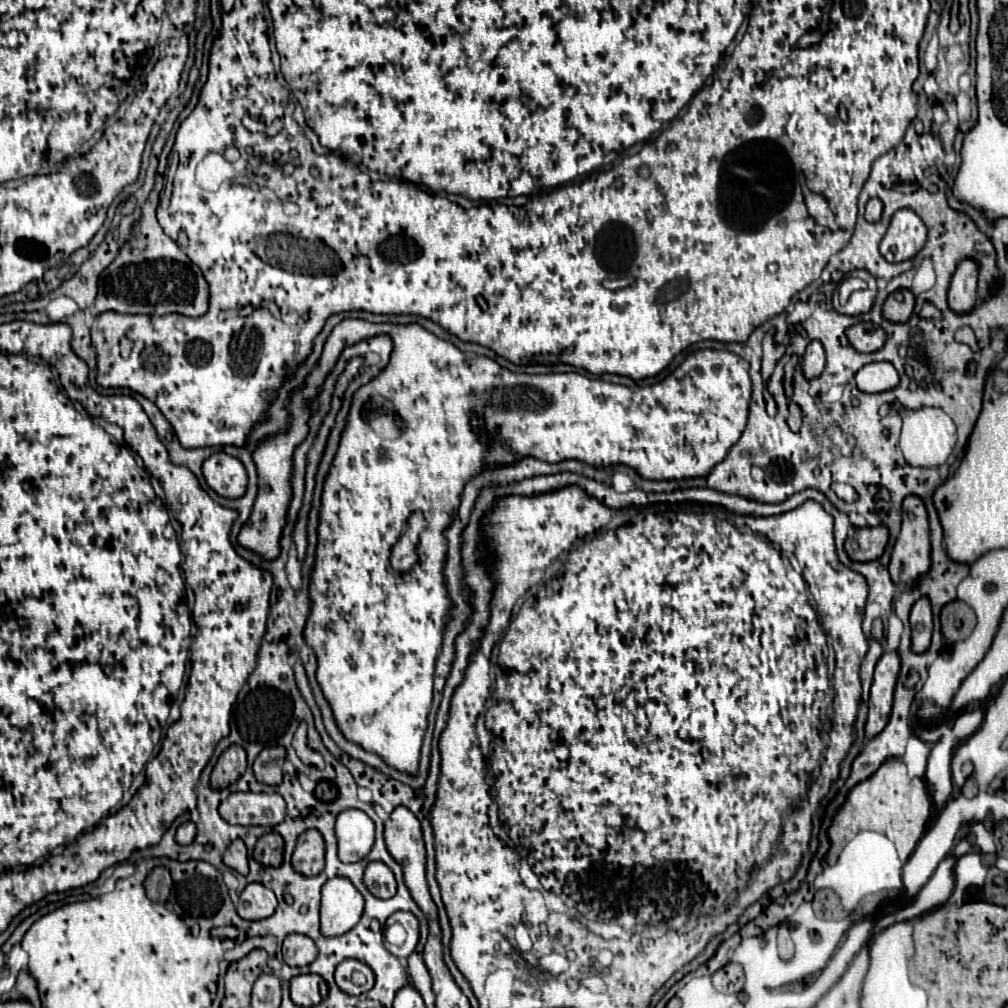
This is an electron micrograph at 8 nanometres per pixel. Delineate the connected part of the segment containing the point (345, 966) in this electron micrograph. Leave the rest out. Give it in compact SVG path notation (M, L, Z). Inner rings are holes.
M344 960L344 962L340 962L340 964L336 966L334 978L336 978L338 988L340 988L342 992L346 992L346 994L352 994L352 996L360 996L360 994L368 992L368 990L374 986L374 972L372 972L364 962L360 962L360 960ZM354 970L360 970L360 972L366 974L368 982L366 982L364 986L356 986L356 984L350 982L350 976L352 976Z

